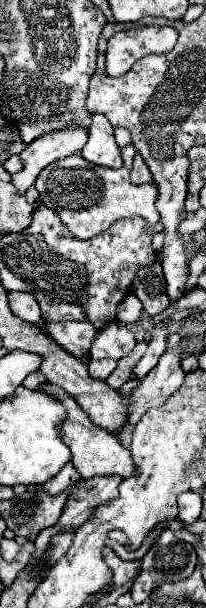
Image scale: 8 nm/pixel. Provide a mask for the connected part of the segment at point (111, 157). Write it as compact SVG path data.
M102 114L92 116L92 126L88 130L88 142L82 148L82 156L98 166L108 166L108 168L122 166L120 148L114 140L114 126L106 116Z

